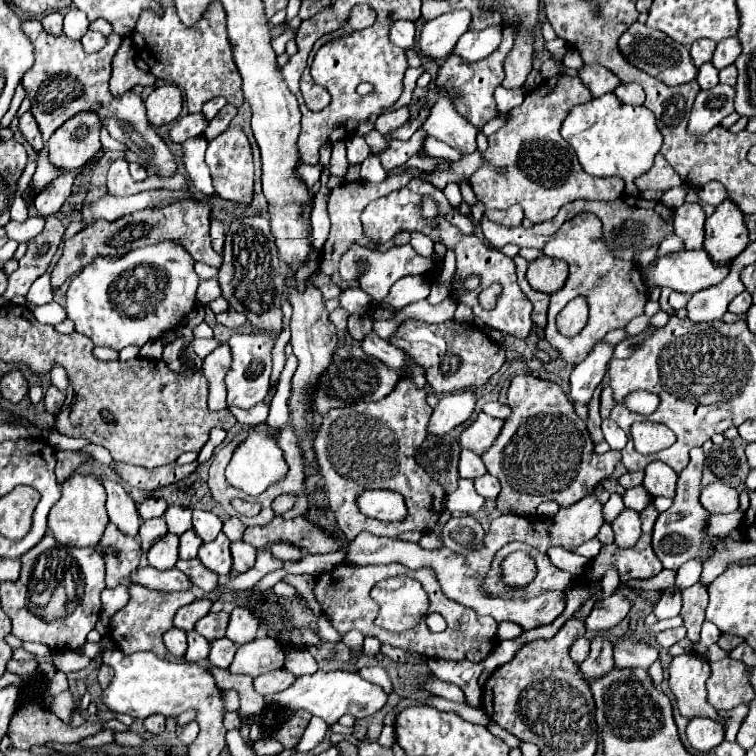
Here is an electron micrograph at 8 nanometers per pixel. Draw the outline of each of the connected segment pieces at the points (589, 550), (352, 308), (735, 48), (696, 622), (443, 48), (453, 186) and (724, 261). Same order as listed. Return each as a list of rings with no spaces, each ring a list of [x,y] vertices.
[[[591,539],[591,541],[585,541],[585,543],[581,543],[577,549],[573,549],[573,553],[577,553],[577,555],[583,555],[583,557],[589,557],[589,559],[593,559],[593,557],[597,555],[599,547],[601,547],[601,543],[599,543],[597,539]]]
[[[359,287],[345,289],[339,301],[341,301],[341,307],[347,309],[349,313],[367,313],[373,307],[373,299],[369,299],[369,295]]]
[[[727,37],[727,39],[717,43],[717,49],[715,49],[711,63],[713,63],[715,69],[723,69],[723,67],[735,63],[739,53],[741,53],[741,45],[739,45],[737,37]]]
[[[701,583],[683,591],[683,609],[679,615],[683,617],[683,625],[687,627],[687,637],[691,641],[699,641],[701,623],[705,621],[705,609],[707,609],[707,589]]]
[[[465,9],[451,11],[427,21],[419,39],[421,53],[433,59],[447,59],[453,47],[457,45],[457,39],[465,31],[469,31],[469,23],[471,23],[471,15]]]
[[[450,183],[447,185],[444,189],[444,194],[453,208],[457,208],[463,201],[460,187],[456,183]]]
[[[731,201],[721,203],[715,209],[715,213],[711,217],[707,217],[707,221],[705,221],[705,243],[703,243],[703,249],[709,253],[709,259],[717,267],[731,265],[733,259],[747,247],[747,243],[749,243],[749,237],[747,237],[747,227],[745,227],[745,221],[743,221],[743,213]]]

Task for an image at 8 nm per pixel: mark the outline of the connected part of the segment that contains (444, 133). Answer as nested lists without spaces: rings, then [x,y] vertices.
[[[445,89],[439,91],[439,99],[431,109],[431,115],[427,117],[423,129],[439,139],[457,149],[461,155],[463,153],[473,153],[475,151],[475,135],[477,129],[457,113],[453,107],[453,101]]]

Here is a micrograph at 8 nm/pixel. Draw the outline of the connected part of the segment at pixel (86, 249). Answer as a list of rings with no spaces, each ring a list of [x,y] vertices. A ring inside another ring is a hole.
[[[185,199],[179,203],[173,203],[163,209],[143,209],[135,211],[133,215],[127,215],[115,223],[109,223],[105,219],[97,219],[93,225],[77,233],[75,237],[65,241],[63,255],[59,263],[55,265],[51,273],[51,283],[55,287],[61,287],[71,275],[79,273],[85,265],[93,263],[97,257],[119,257],[125,255],[137,247],[145,245],[157,245],[163,241],[175,241],[179,243],[195,261],[203,261],[211,267],[221,265],[221,255],[217,255],[211,247],[211,235],[209,235],[209,207],[203,203],[197,203],[193,199]]]

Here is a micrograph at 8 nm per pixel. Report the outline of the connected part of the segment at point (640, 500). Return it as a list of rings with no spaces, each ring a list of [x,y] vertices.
[[[643,485],[639,487],[633,487],[633,489],[627,489],[625,495],[623,495],[623,503],[627,509],[633,509],[633,511],[643,511],[649,503],[649,493]]]

